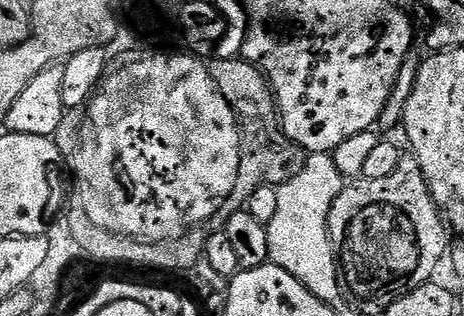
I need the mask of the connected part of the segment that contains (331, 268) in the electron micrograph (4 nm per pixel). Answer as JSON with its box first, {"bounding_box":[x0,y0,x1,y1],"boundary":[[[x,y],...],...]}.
{"bounding_box":[267,154,347,292],"boundary":[[[313,154],[308,157],[308,160],[305,163],[305,168],[301,172],[295,174],[295,178],[282,183],[280,187],[277,188],[278,192],[278,212],[275,214],[272,221],[267,224],[269,229],[269,260],[272,263],[277,264],[283,270],[287,270],[290,274],[297,279],[301,285],[305,288],[312,288],[314,290],[322,290],[321,288],[326,288],[327,291],[333,292],[339,288],[339,256],[335,251],[335,245],[333,242],[333,237],[329,234],[329,211],[331,210],[335,198],[339,195],[342,195],[346,191],[347,180],[346,177],[341,175],[341,171],[335,166],[332,155],[329,154]]]}

